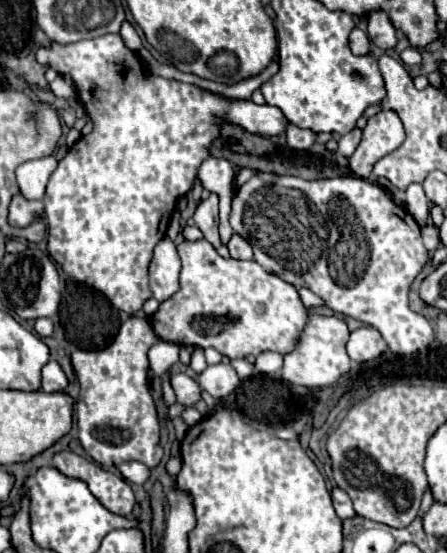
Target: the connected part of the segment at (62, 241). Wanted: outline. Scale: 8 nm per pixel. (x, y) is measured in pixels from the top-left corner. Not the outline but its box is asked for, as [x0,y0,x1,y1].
[35,34,289,314]

